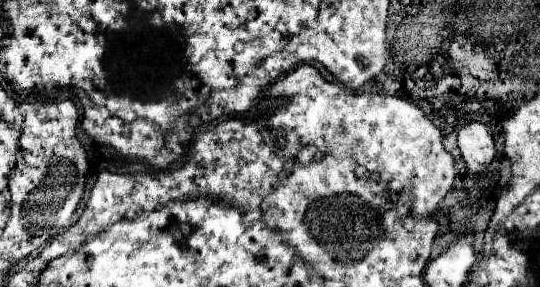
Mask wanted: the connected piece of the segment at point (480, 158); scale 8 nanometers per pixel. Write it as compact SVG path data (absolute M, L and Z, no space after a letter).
M481 121L465 123L457 133L457 145L467 165L467 175L471 177L489 167L489 163L495 157L493 137Z

